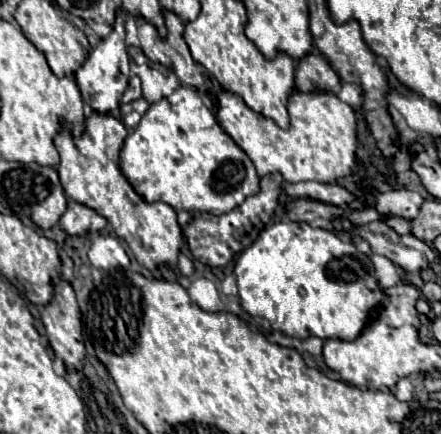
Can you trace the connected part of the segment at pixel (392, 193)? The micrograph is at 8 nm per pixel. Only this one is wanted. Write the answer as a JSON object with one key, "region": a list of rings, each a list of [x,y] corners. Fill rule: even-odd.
{"region":[[[401,188],[401,190],[389,190],[389,192],[379,194],[375,208],[381,214],[401,216],[401,218],[411,218],[413,220],[417,216],[421,204],[423,204],[423,198],[417,192]]]}

